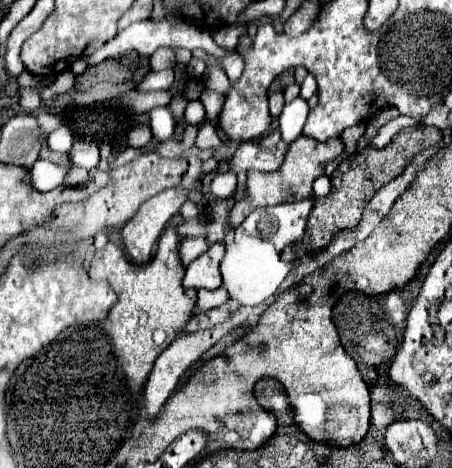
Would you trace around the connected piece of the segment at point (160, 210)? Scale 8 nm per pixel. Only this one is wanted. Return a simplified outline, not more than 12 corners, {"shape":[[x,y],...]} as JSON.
{"shape":[[168,188],[122,228],[124,252],[146,264],[152,246],[186,200]]}

